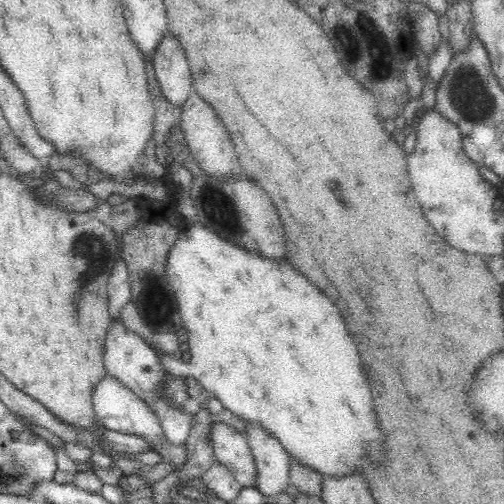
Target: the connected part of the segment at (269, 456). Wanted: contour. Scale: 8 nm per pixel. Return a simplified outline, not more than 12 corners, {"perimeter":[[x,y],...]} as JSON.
{"perimeter":[[246,424],[257,490],[286,492],[290,456],[262,425]]}

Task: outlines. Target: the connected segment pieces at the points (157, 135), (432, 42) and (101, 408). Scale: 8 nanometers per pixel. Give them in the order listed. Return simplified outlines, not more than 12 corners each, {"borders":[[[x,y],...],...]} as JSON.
{"borders":[[[145,59],[149,93],[155,110],[152,136],[164,145],[180,124],[181,108],[162,95],[153,61]],[[420,2],[406,15],[427,58],[440,43],[439,16]],[[116,377],[91,392],[108,430],[142,438],[173,468],[187,462],[154,411]]]}

